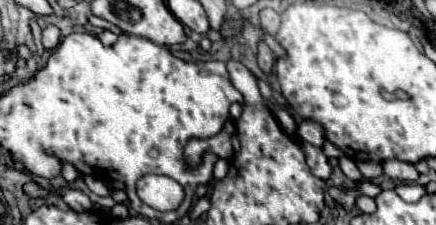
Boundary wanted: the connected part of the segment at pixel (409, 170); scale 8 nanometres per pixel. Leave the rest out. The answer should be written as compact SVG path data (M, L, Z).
M397 159L383 161L383 173L391 179L401 179L401 181L415 181L419 177L419 173L411 163L397 161Z

